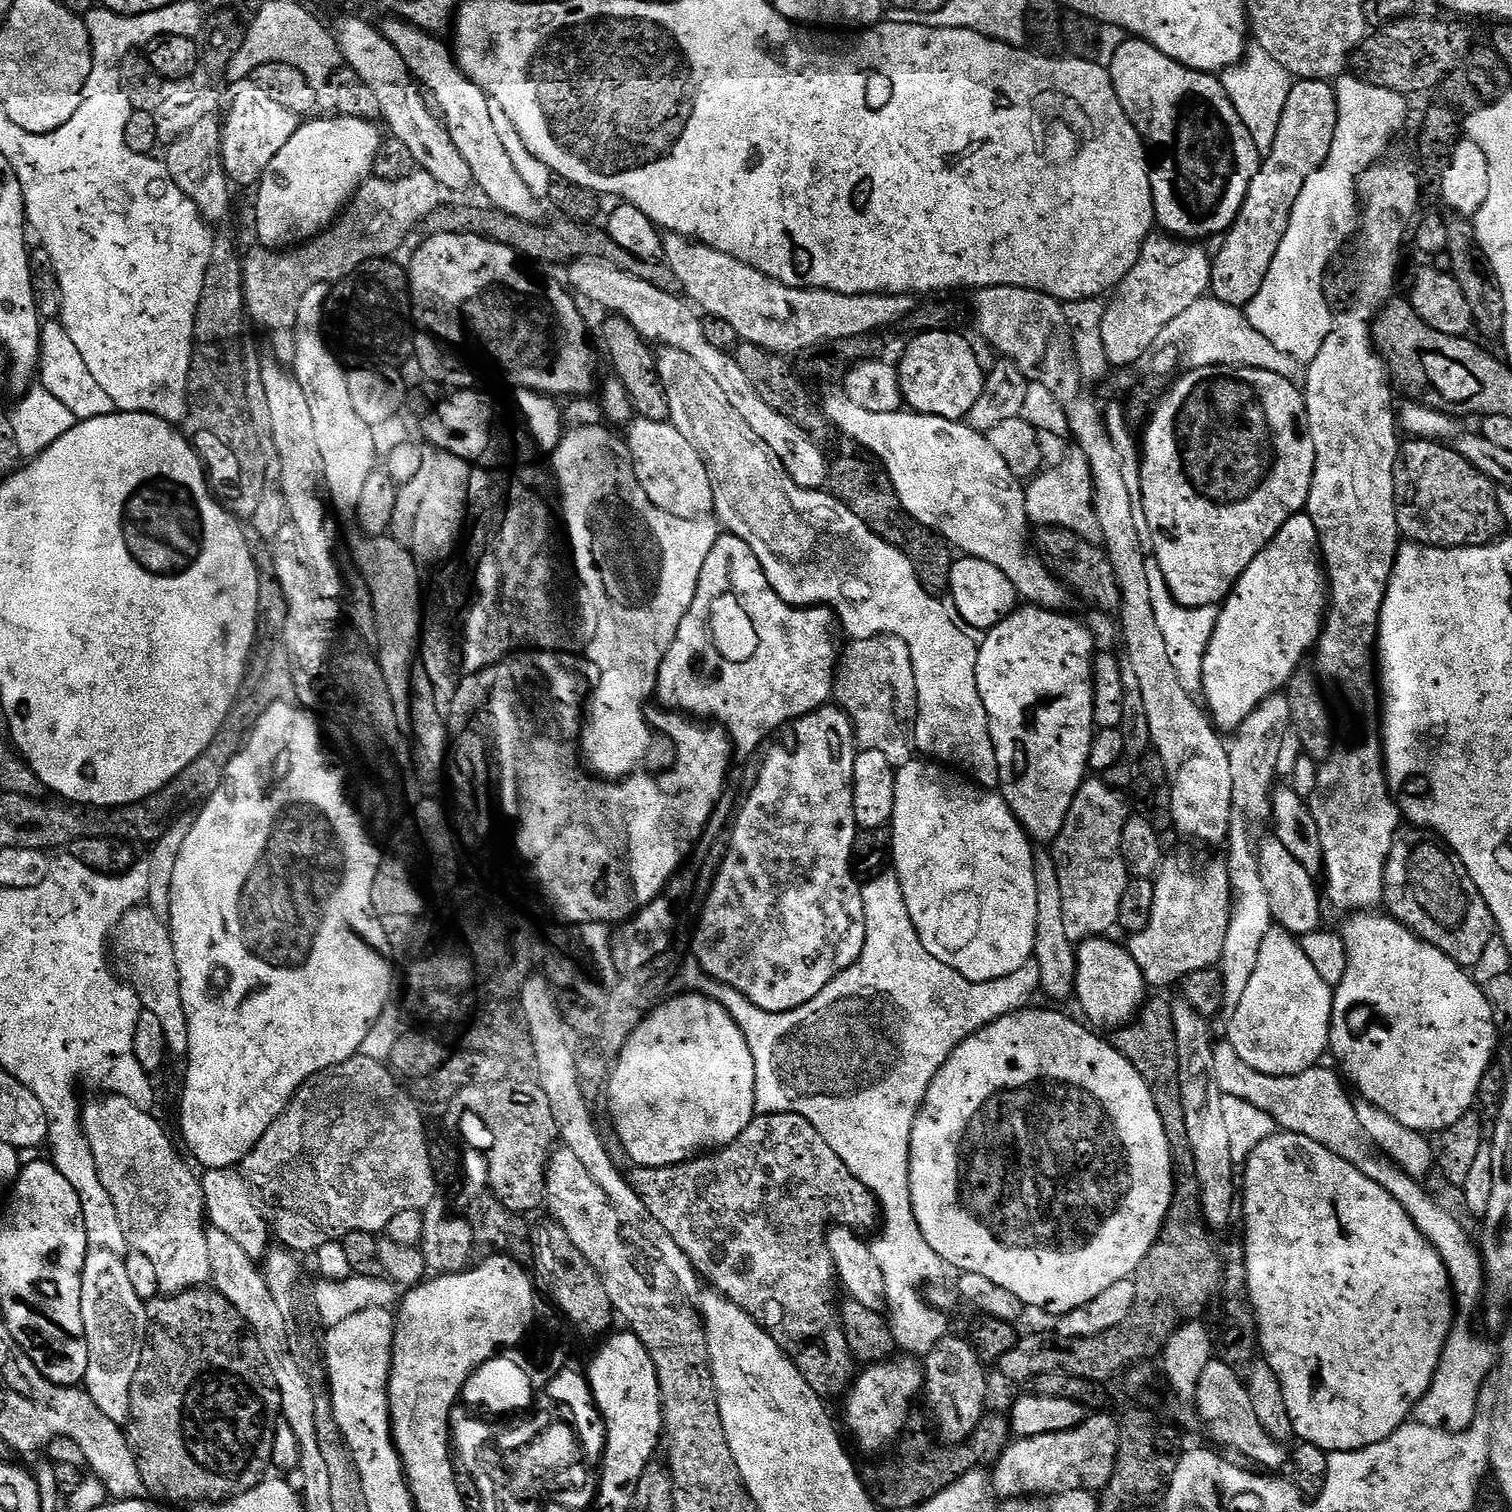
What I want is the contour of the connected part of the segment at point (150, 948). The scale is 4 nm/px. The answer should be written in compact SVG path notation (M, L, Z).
M137 906L120 921L110 937L110 952L113 957L124 960L127 979L138 994L143 1011L159 1019L168 1043L168 1051L174 1057L187 1057L190 1046L190 1030L186 1022L186 1010L182 1010L182 990L178 974L178 958L174 958L172 929L165 917L154 914L147 906Z

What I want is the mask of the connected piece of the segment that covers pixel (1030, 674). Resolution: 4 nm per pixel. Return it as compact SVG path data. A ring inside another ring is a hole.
M1035 606L1021 607L1003 623L999 624L997 628L991 629L985 635L988 637L985 638L984 644L982 640L978 648L978 690L982 694L982 702L986 706L986 714L990 718L990 734L994 742L994 750L998 754L998 766L1000 767L999 791L1008 803L1010 811L1015 814L1016 821L1022 825L1029 837L1036 842L1039 842L1039 840L1056 841L1062 826L1066 822L1070 806L1090 772L1088 759L1090 758L1092 737L1096 728L1096 718L1094 716L1094 700L1096 698L1094 661L1097 659L1098 651L1096 652L1096 640L1092 637L1091 630L1068 615L1063 611L1052 611Z

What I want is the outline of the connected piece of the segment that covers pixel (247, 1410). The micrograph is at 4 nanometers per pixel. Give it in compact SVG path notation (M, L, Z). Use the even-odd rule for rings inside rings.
M212 1286L191 1288L186 1292L175 1294L160 1294L155 1300L147 1301L146 1307L148 1309L148 1337L144 1340L142 1362L138 1366L138 1374L134 1374L134 1382L130 1386L130 1414L126 1425L128 1445L138 1462L138 1474L142 1474L145 1489L149 1493L152 1491L151 1495L157 1501L173 1500L176 1504L186 1503L185 1505L219 1502L246 1494L246 1490L258 1486L269 1475L274 1454L274 1430L276 1423L282 1418L278 1382L274 1382L270 1362L266 1362L266 1354L262 1354L262 1346L258 1346L258 1338L254 1338L246 1318L242 1318L242 1314L238 1314L234 1305Z

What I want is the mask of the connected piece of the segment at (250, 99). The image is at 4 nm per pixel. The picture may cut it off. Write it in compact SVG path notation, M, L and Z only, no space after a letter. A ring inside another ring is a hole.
M251 79L233 80L227 85L228 105L224 108L220 125L220 150L224 169L233 185L259 185L261 176L274 162L274 154L286 146L302 123L301 117L278 106Z

